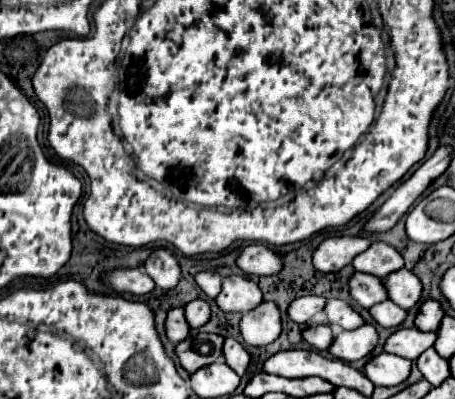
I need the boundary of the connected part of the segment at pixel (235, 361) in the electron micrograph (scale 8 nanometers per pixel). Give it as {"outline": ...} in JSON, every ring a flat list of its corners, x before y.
{"outline":[[226,338,224,340,224,362,238,374,242,376,248,362,250,362,250,354,244,350,244,346,240,342,236,342,234,338]]}

